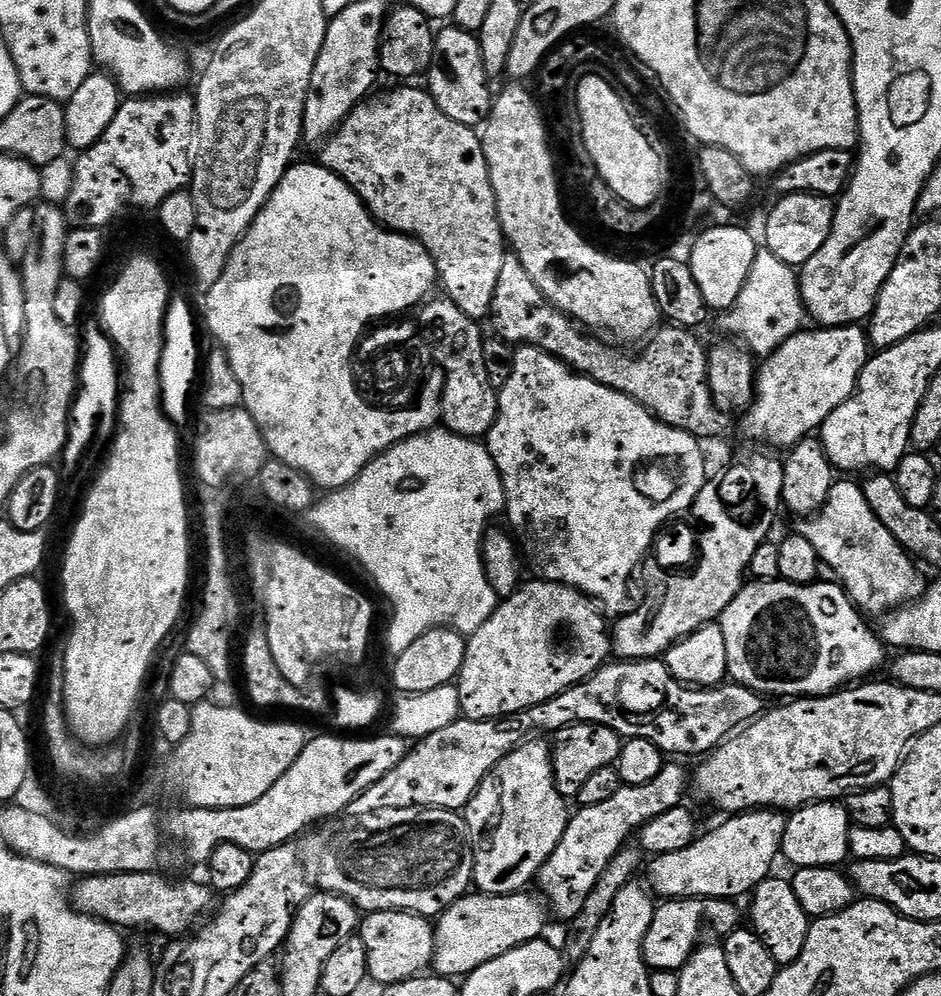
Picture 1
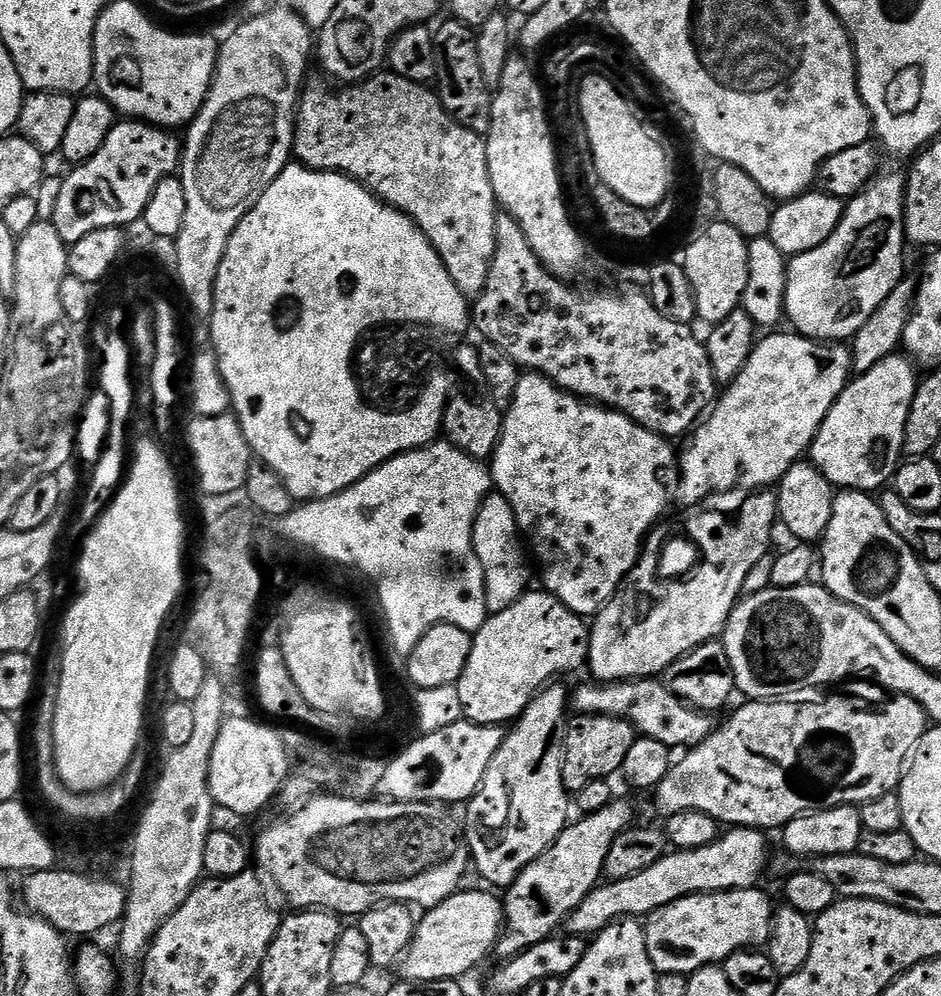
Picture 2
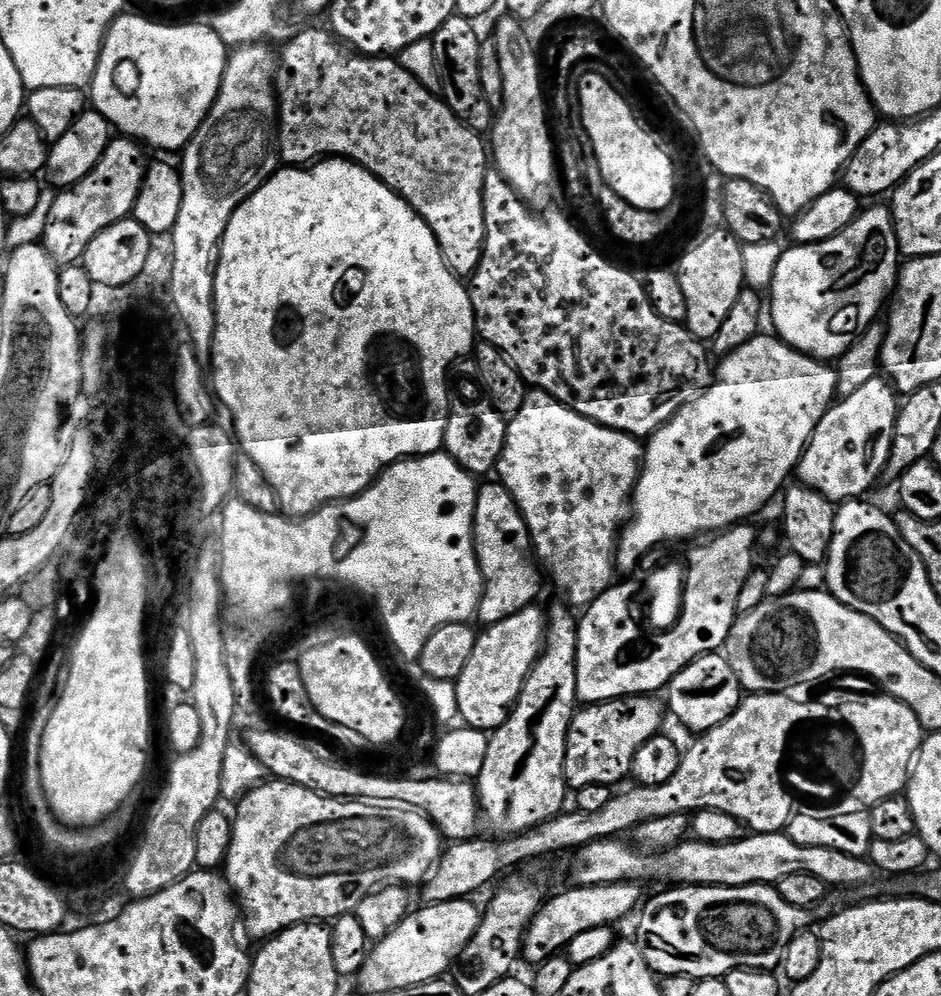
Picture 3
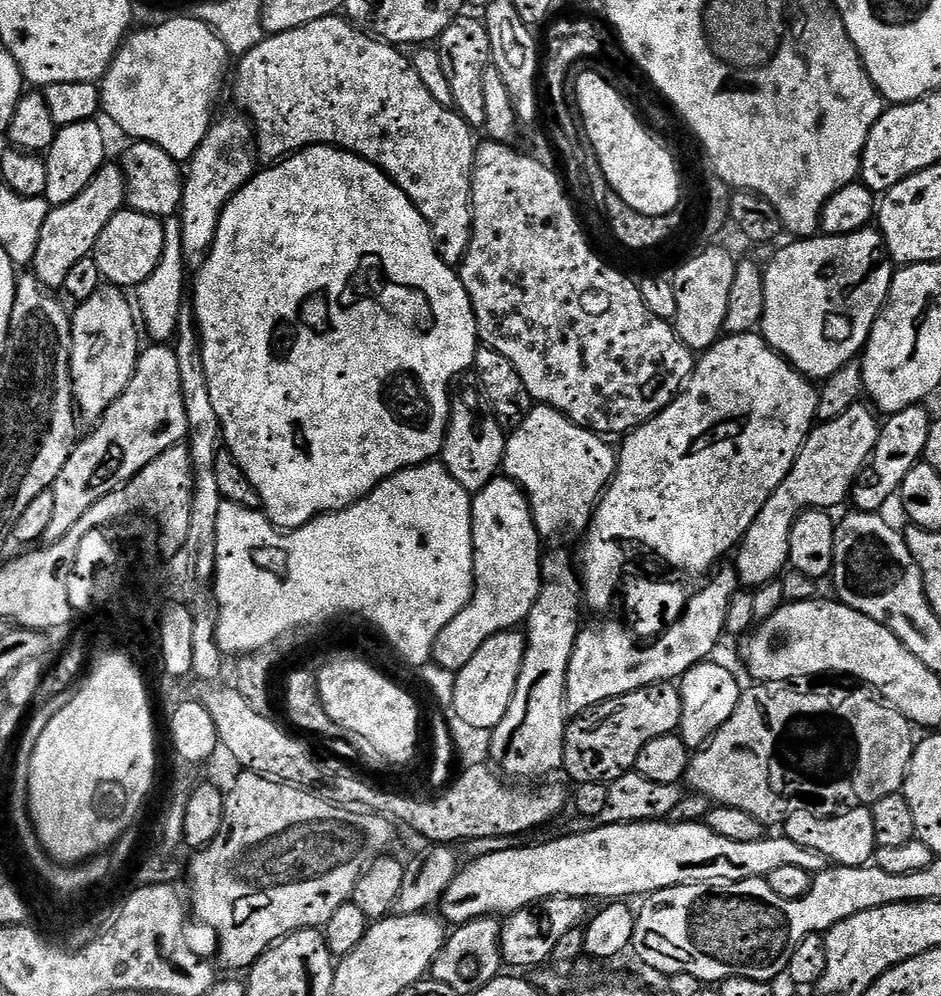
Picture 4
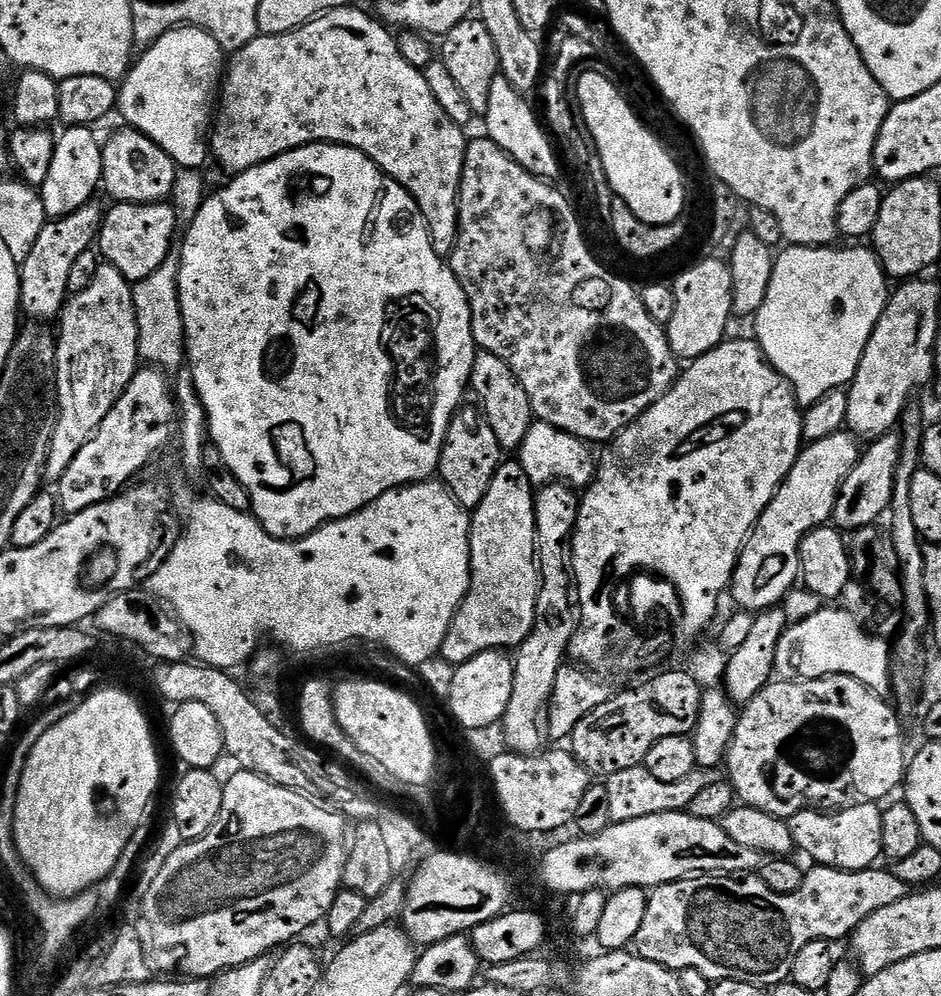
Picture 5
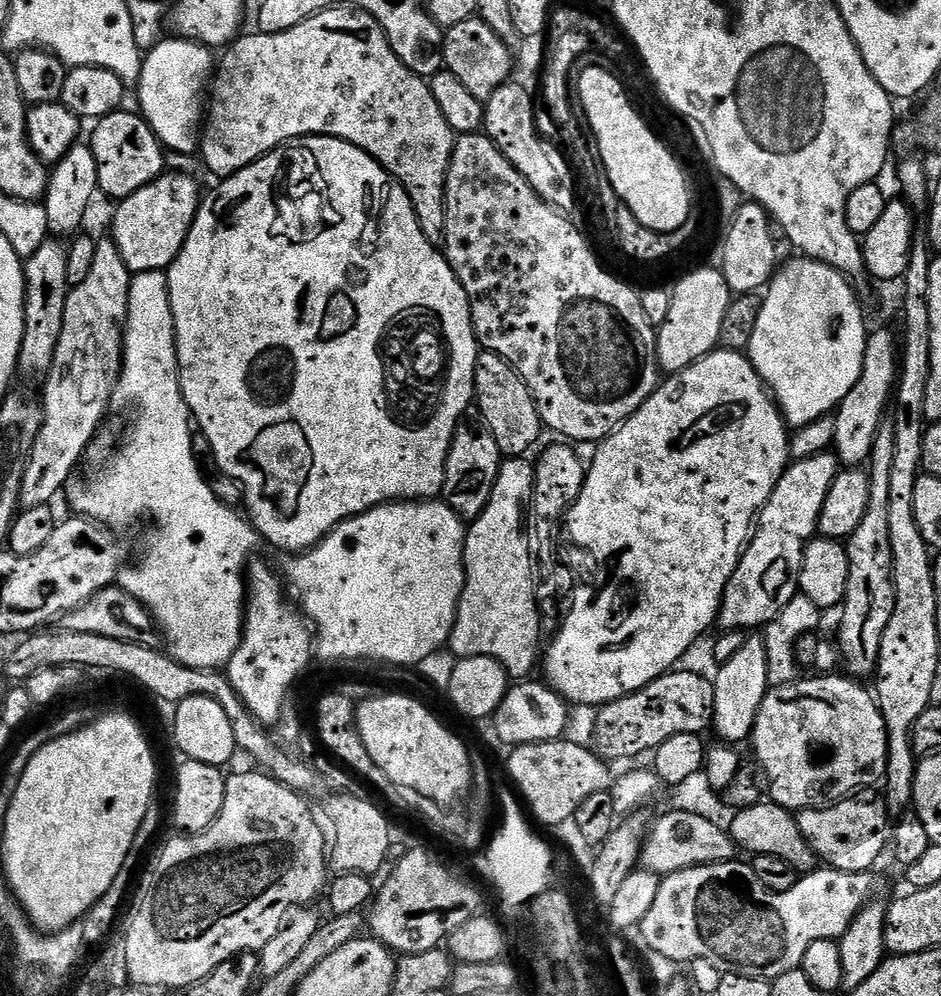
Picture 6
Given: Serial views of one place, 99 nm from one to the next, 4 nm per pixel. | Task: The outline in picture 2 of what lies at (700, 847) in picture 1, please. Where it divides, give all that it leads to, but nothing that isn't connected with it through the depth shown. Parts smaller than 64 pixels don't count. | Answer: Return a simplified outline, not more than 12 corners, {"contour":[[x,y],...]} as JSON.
{"contour":[[759,828],[601,883],[566,921],[573,936],[646,918],[699,892],[754,888],[770,864]]}

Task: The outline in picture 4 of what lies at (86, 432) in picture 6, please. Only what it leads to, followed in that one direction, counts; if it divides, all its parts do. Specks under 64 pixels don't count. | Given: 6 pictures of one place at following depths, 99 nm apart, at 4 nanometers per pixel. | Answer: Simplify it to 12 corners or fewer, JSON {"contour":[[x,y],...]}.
{"contour":[[102,286],[75,305],[70,374],[89,422],[130,386],[134,304]]}

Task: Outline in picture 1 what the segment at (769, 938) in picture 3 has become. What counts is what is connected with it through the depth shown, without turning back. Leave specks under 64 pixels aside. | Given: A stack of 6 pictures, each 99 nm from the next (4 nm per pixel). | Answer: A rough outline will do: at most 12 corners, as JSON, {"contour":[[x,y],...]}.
{"contour":[[664,900],[646,930],[649,969],[683,968],[709,920],[742,924],[730,900]]}

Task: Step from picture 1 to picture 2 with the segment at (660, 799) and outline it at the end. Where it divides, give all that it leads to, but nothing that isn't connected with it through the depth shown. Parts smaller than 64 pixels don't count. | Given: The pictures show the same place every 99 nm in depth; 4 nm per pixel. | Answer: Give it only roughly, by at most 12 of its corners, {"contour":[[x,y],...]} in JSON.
{"contour":[[635,810],[581,815],[506,890],[494,949],[557,935],[601,883]]}

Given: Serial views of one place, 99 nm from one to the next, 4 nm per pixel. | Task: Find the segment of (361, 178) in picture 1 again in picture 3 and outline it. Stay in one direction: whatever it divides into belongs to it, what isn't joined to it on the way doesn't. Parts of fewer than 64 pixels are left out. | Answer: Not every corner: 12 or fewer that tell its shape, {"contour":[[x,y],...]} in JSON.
{"contour":[[308,28],[279,53],[278,156],[347,158],[471,277],[485,137],[399,59]]}

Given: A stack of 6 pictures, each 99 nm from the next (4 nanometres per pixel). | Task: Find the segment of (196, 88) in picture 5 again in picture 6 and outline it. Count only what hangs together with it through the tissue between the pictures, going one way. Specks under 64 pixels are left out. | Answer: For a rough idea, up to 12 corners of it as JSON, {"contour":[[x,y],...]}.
{"contour":[[161,39],[138,112],[169,153],[200,147],[214,52]]}

